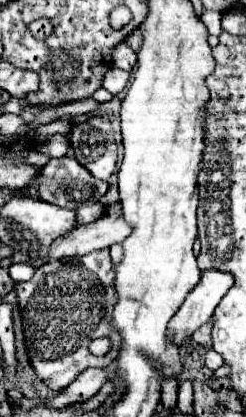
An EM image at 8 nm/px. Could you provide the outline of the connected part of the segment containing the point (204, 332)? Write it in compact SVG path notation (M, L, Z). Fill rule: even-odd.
M210 319L202 327L198 327L198 331L194 331L194 335L192 335L192 341L198 343L198 345L202 345L202 347L212 347L212 337L210 337L212 325L214 325L214 321Z

